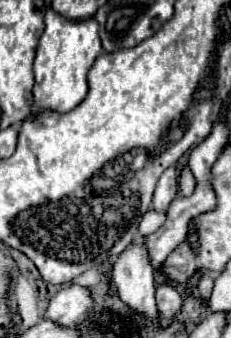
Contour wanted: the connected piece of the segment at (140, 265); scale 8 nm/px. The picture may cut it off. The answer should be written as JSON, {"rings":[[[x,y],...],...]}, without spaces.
{"rings":[[[136,236],[134,242],[116,258],[112,268],[114,284],[118,286],[120,300],[144,320],[154,322],[156,302],[154,302],[154,268],[150,266],[144,238]]]}

